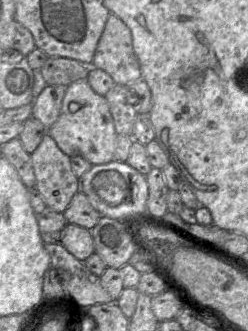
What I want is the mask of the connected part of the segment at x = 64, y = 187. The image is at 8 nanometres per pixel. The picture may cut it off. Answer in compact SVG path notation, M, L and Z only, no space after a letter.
M48 133L30 156L36 187L47 208L63 213L80 190L80 180L71 168L70 157L57 146Z

